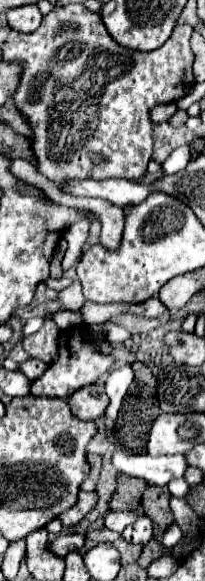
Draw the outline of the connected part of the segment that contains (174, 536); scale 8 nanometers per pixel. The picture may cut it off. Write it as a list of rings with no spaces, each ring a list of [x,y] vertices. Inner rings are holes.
[[[173,522],[173,526],[169,526],[169,530],[163,534],[163,542],[161,542],[161,546],[163,546],[165,550],[169,550],[169,548],[175,546],[179,540],[181,540],[181,528]]]

